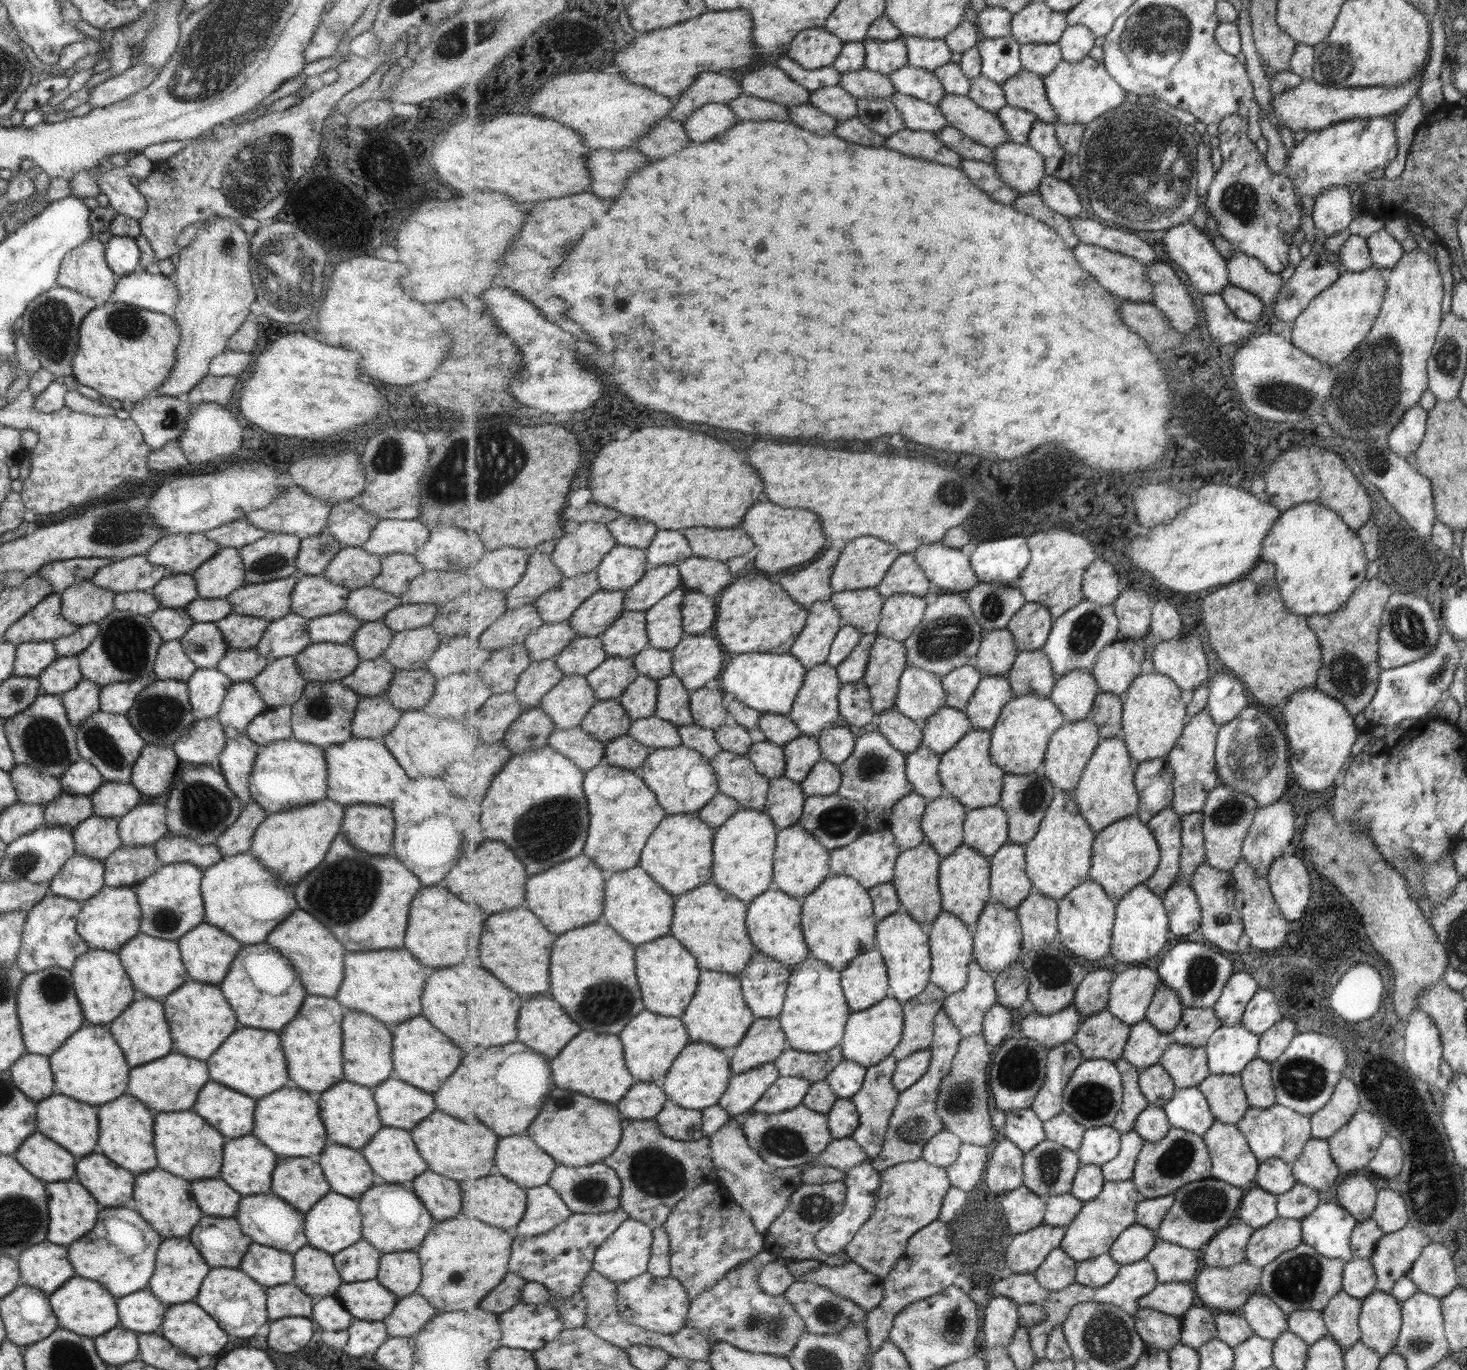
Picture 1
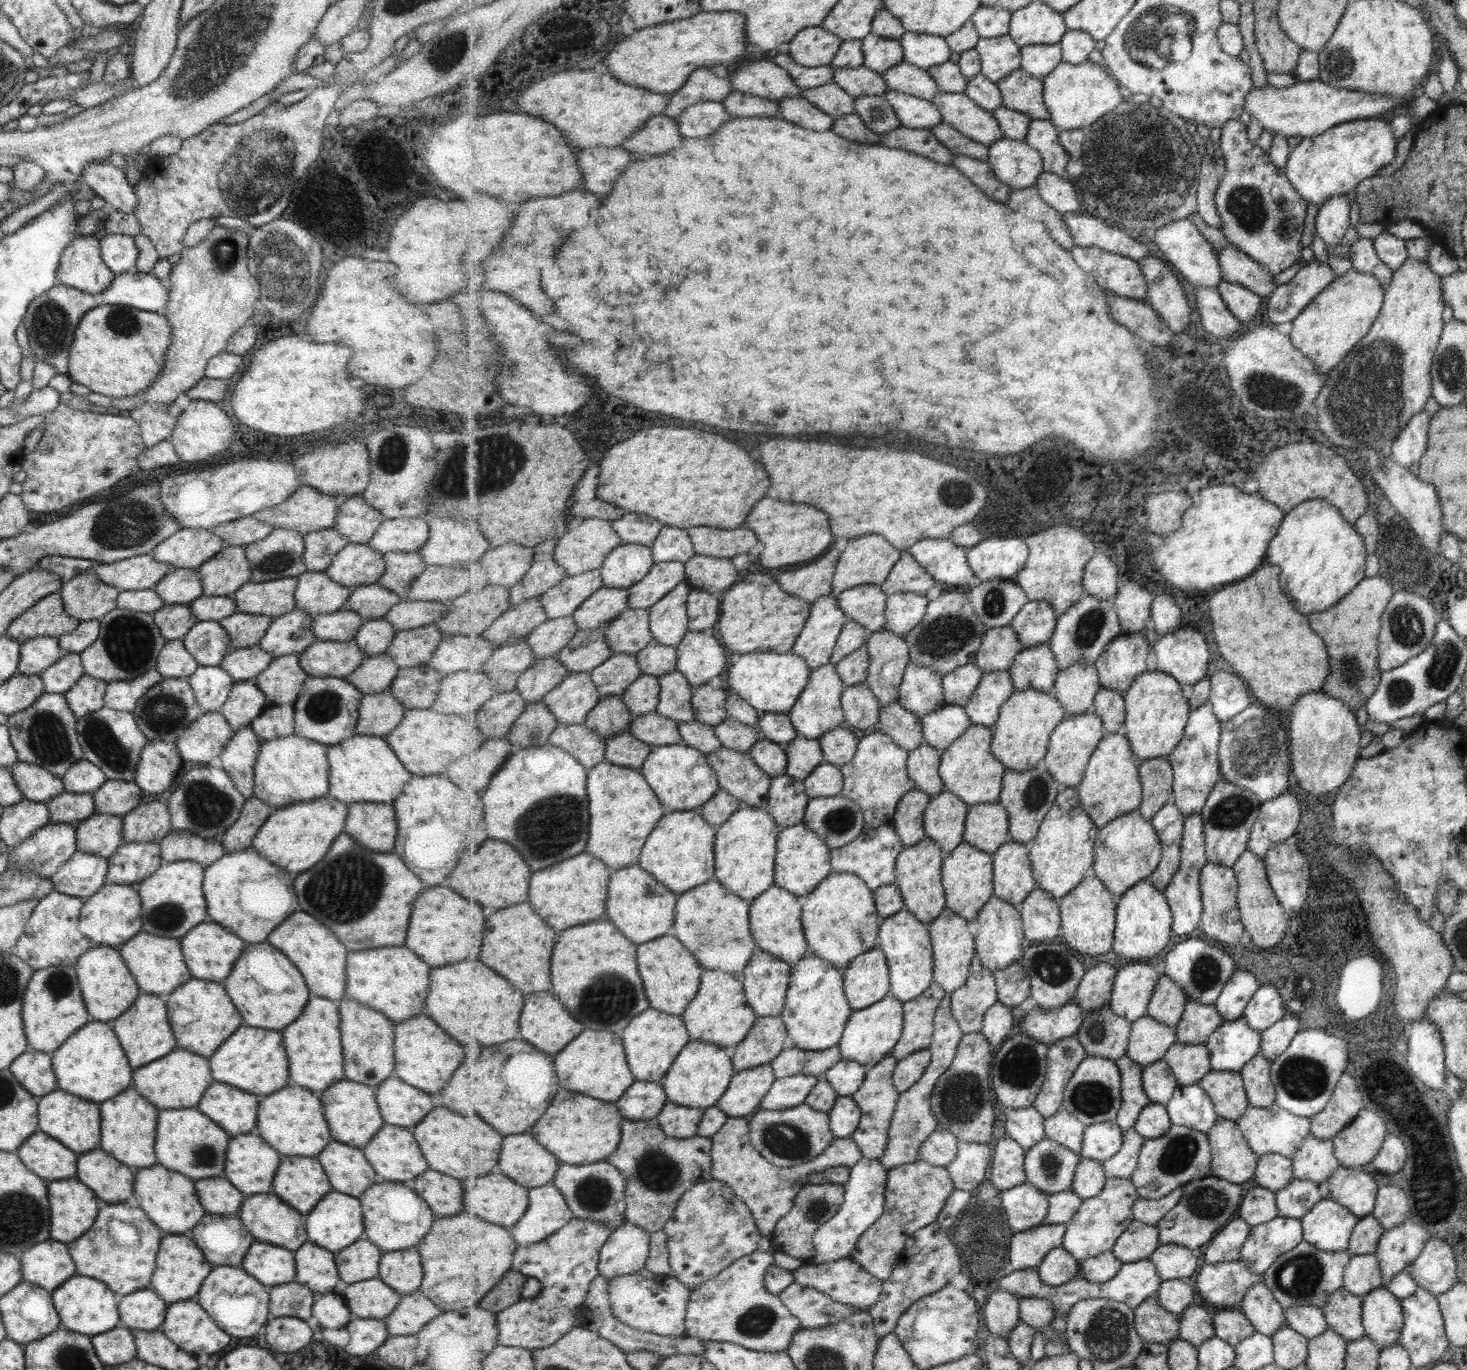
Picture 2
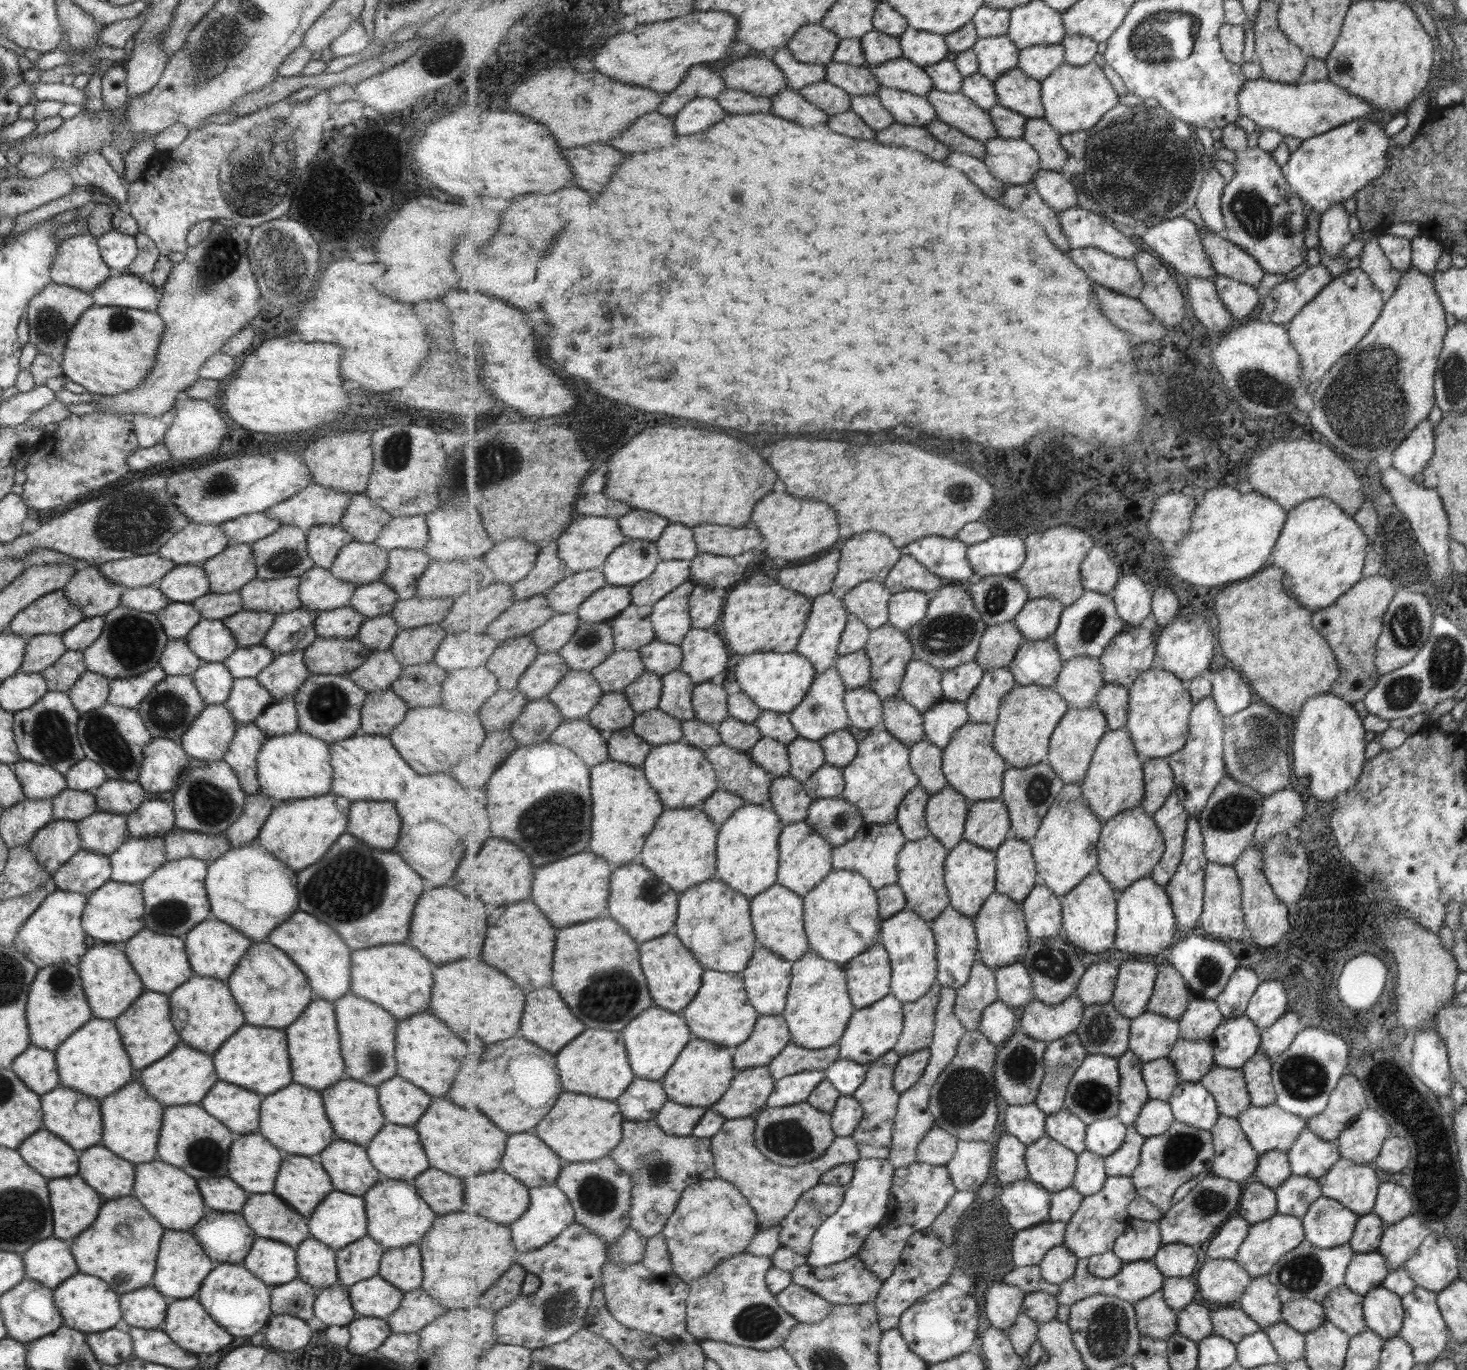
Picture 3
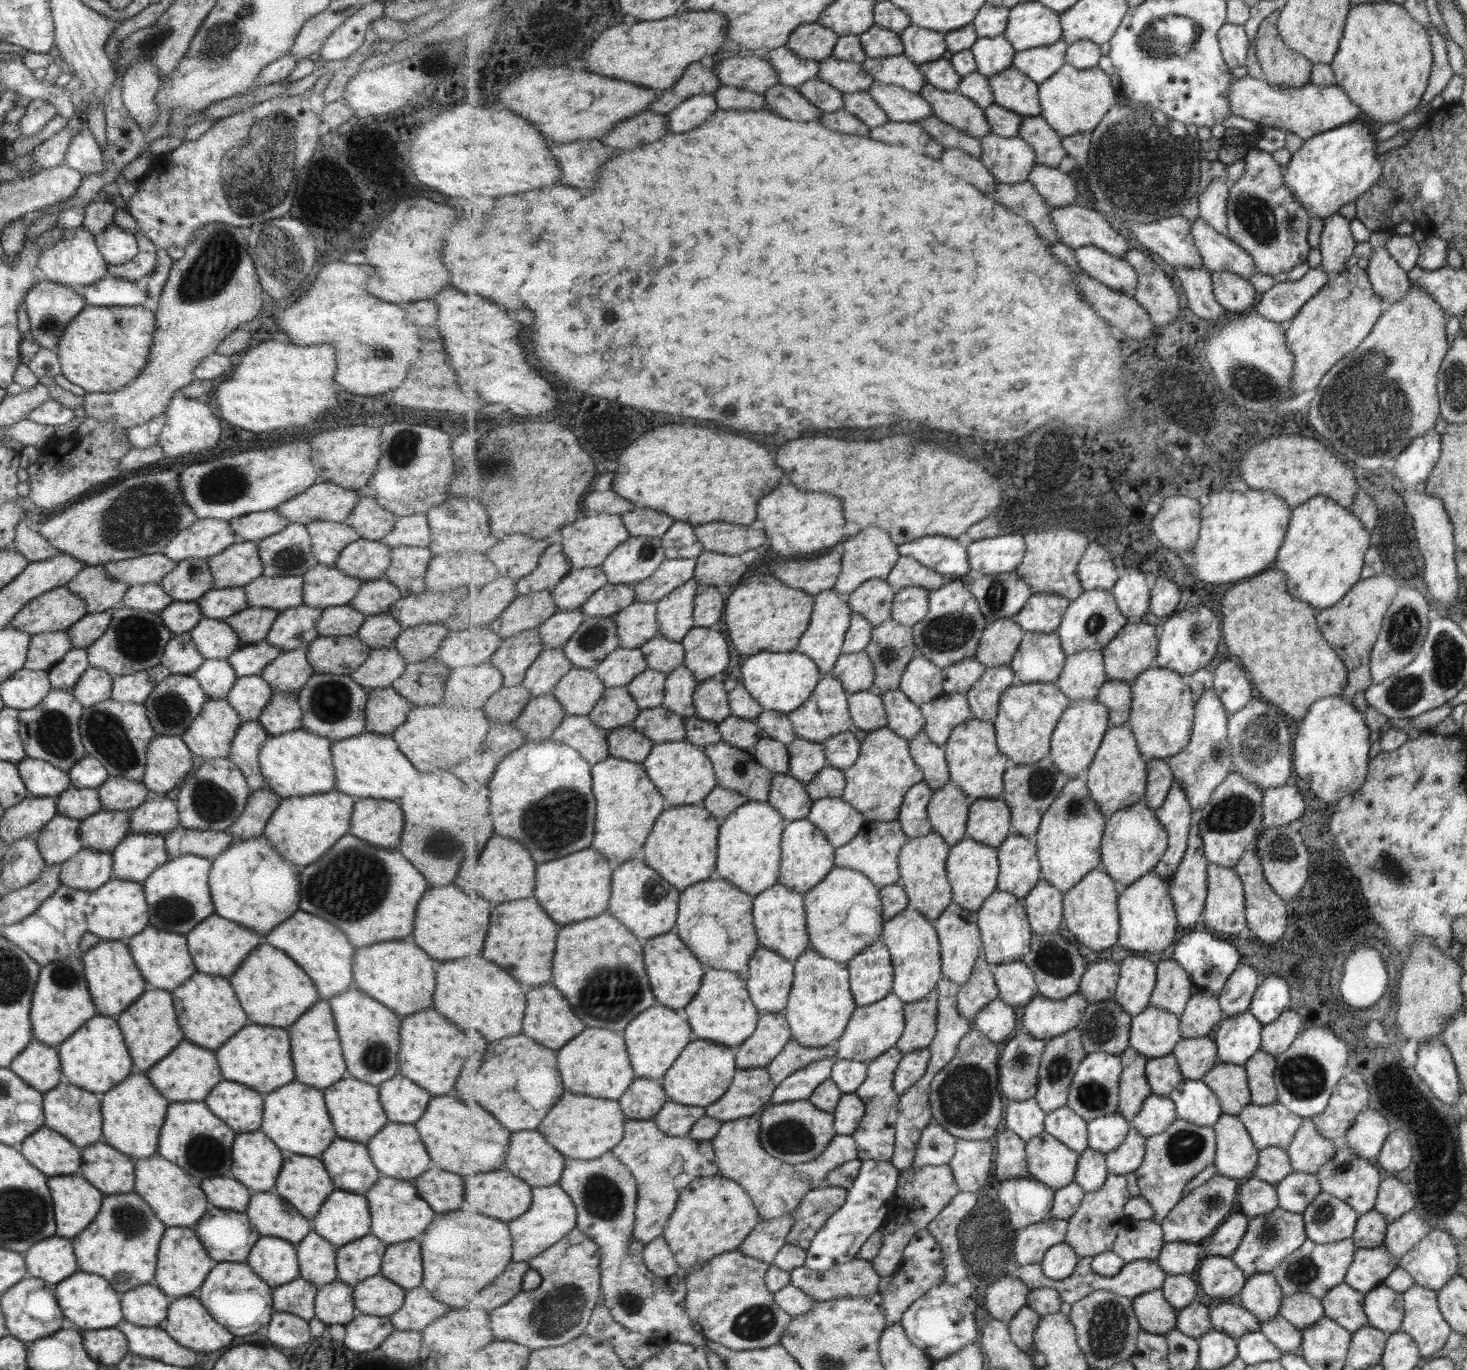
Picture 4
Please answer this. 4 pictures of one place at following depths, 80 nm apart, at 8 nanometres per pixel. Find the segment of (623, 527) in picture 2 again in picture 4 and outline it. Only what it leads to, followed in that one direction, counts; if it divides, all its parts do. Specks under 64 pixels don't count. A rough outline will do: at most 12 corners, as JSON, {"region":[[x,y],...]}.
{"region":[[643,506],[622,518],[632,536],[659,538],[676,521]]}

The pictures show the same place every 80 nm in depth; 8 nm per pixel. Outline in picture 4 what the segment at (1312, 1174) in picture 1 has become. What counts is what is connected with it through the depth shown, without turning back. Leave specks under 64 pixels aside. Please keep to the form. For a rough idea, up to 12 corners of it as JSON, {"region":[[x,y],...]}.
{"region":[[1303,1118],[1287,1147],[1292,1170],[1316,1174],[1336,1144]]}

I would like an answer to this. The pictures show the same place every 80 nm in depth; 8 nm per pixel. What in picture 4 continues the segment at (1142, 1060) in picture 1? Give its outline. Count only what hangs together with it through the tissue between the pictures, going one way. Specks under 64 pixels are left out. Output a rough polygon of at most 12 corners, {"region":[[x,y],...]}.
{"region":[[1149,1006],[1133,1017],[1130,1046],[1149,1059],[1183,1039],[1180,1016]]}

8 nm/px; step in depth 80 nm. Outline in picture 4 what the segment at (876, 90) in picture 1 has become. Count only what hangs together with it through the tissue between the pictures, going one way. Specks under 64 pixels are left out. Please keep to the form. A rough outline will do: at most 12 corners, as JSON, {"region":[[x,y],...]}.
{"region":[[830,57],[819,79],[842,93],[868,91],[877,81],[862,63]]}

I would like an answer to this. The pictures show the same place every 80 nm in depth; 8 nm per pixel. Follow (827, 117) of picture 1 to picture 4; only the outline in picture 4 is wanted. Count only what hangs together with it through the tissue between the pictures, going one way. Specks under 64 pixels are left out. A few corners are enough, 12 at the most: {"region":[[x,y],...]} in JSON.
{"region":[[778,84],[766,101],[782,118],[819,122],[825,113],[798,89]]}

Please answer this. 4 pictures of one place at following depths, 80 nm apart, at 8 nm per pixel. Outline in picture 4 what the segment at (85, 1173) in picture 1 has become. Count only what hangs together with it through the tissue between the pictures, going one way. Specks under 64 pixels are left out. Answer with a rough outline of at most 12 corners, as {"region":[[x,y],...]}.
{"region":[[102,1140],[81,1176],[105,1195],[134,1190],[134,1163]]}

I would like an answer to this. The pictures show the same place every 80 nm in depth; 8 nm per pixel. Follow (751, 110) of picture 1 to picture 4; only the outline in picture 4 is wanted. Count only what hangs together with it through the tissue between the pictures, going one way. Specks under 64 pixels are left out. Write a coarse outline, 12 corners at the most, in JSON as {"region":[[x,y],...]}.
{"region":[[721,85],[715,98],[723,110],[761,110],[766,95]]}

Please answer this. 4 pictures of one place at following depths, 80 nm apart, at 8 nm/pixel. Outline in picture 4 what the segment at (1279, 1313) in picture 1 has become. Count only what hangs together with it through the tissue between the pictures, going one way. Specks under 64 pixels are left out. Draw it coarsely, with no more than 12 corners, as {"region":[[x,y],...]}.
{"region":[[1271,1272],[1248,1278],[1242,1305],[1259,1322],[1275,1317],[1283,1300]]}

